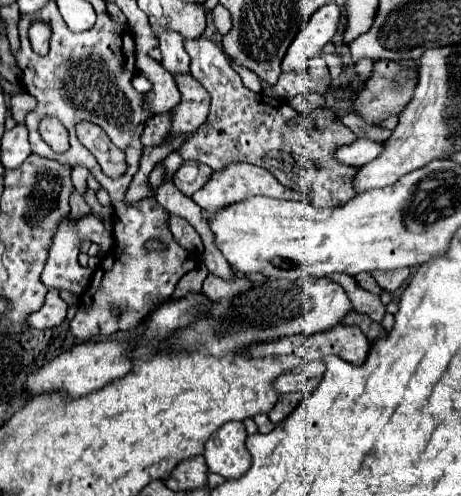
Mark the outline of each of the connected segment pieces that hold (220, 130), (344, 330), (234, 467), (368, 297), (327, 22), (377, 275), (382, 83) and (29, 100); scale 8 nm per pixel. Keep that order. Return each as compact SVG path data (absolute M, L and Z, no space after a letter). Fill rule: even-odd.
M205 36L199 40L185 40L185 50L191 56L193 78L211 94L211 112L207 122L181 146L179 152L183 154L183 160L203 162L213 172L235 162L267 168L283 186L301 188L317 208L343 206L355 198L353 178L359 168L337 162L335 150L355 142L357 136L335 120L333 112L321 108L309 116L301 116L281 98L269 98L247 90L223 50ZM293 122L297 122L295 128L291 126Z
M339 324L337 328L331 328L323 334L313 334L313 336L287 336L287 338L279 338L275 342L267 342L267 344L259 344L259 346L251 346L247 350L249 356L271 356L271 354L293 354L293 356L299 356L303 358L303 362L309 366L309 372L311 372L311 366L315 364L321 364L325 356L329 354L335 354L355 366L361 366L369 354L369 340L365 338L365 334L357 328L357 326L343 326Z
M243 422L223 424L205 444L205 460L211 472L223 478L239 478L251 468L251 454L245 448L247 432Z
M335 273L330 275L329 278L333 282L337 282L337 284L343 286L343 289L353 304L354 310L367 314L373 322L381 322L383 320L385 306L383 306L381 298L377 294L367 292L367 290L357 284L354 277L346 274Z
M327 4L321 6L299 30L295 40L291 42L283 62L281 62L281 72L305 72L307 62L313 56L319 56L323 46L333 38L337 24L339 24L339 8L337 4Z
M409 268L389 270L389 272L373 272L373 278L377 280L377 284L379 284L383 290L387 290L387 292L399 290L409 276L411 276L411 270L409 270Z
M385 60L377 62L373 78L363 86L363 90L357 96L355 112L361 114L363 120L369 122L369 124L375 124L377 120L389 118L391 114L399 114L411 102L417 80L419 80L417 64L415 66L401 66L397 62L385 62Z
M17 92L15 96L11 96L11 114L15 118L15 122L23 122L25 116L37 106L37 100L33 96L29 96L27 92Z

